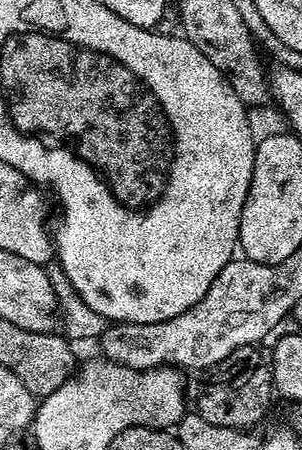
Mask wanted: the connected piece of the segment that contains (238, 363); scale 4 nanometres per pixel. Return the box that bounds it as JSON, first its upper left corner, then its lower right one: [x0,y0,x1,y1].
[197,345,273,430]

